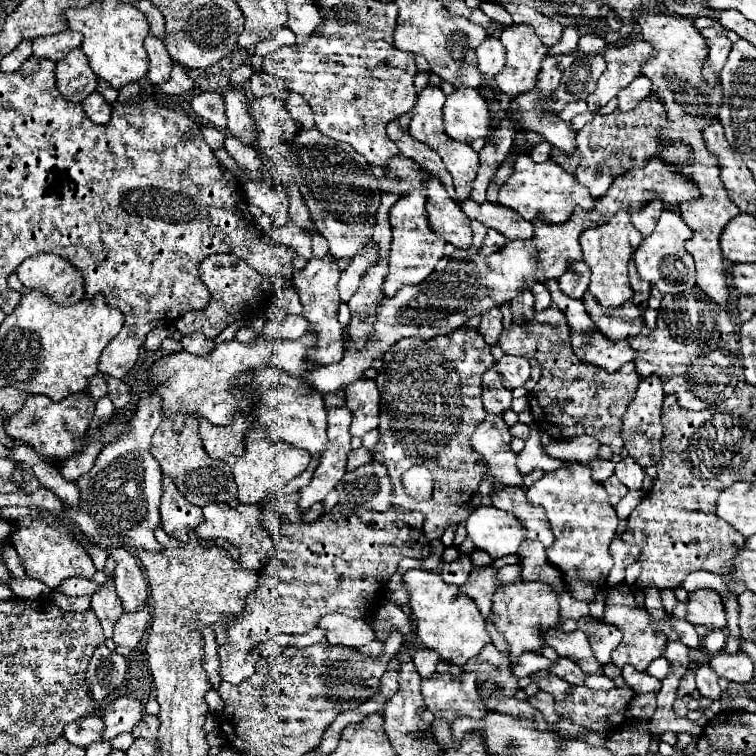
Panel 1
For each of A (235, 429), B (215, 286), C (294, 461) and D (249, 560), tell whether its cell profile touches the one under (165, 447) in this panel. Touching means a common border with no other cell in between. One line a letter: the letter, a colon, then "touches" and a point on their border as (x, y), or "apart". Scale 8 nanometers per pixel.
A: touches (202, 442)
B: apart
C: touches (234, 481)
D: touches (221, 501)

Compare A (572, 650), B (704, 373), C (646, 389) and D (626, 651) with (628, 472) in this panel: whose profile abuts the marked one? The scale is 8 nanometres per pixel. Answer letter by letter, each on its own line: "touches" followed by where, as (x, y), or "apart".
A: apart
B: apart
C: touches (636, 461)
D: apart

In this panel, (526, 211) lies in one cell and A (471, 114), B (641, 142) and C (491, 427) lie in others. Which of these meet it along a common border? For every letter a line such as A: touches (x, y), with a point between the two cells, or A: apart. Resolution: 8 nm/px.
A: apart
B: touches (584, 186)
C: apart

